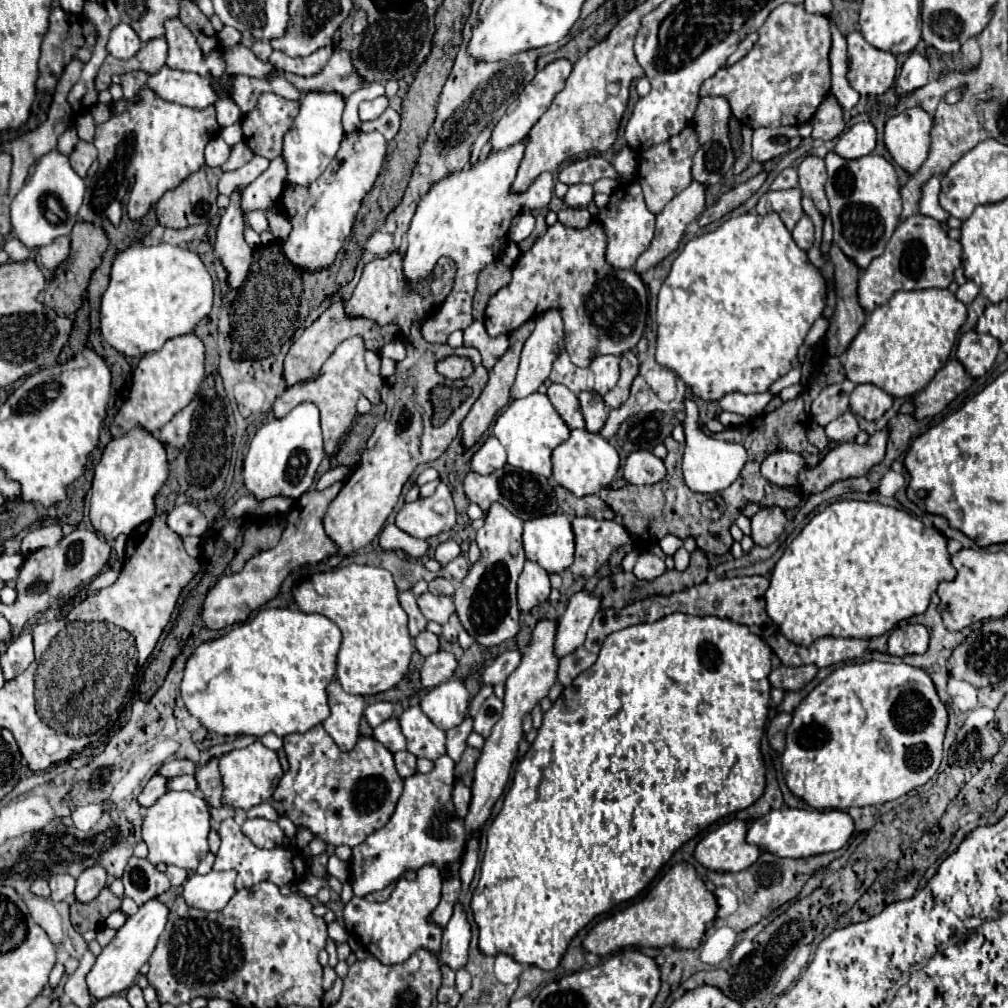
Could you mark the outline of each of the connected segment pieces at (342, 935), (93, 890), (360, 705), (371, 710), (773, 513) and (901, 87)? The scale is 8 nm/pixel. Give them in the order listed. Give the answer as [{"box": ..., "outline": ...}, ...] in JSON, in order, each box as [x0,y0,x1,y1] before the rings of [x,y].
[{"box":[328,922,348,946],"outline":[[[336,922],[328,924],[328,936],[330,936],[330,938],[336,942],[336,946],[348,940],[348,932],[346,932],[346,930],[344,930],[340,924],[336,924]]]},{"box":[74,864,106,904],"outline":[[[96,864],[96,866],[92,866],[92,868],[88,868],[80,874],[80,878],[76,880],[74,896],[76,896],[78,902],[88,904],[100,894],[100,890],[104,886],[106,886],[106,872],[104,872],[102,866]]]},{"box":[322,680,366,752],"outline":[[[332,680],[332,684],[328,686],[328,704],[332,714],[324,720],[322,726],[332,736],[336,746],[342,752],[348,752],[356,746],[356,740],[360,736],[358,724],[366,708],[366,702],[362,696],[344,692],[338,680]]]},{"box":[364,702,394,728],"outline":[[[378,702],[378,704],[372,704],[372,706],[366,708],[364,718],[368,720],[368,724],[372,728],[376,728],[380,722],[388,720],[392,716],[392,712],[394,712],[394,704],[392,702]]]},{"box":[752,508,786,546],"outline":[[[762,508],[752,518],[752,540],[756,546],[770,546],[784,530],[786,516],[780,508]]]},{"box":[896,52,930,98],"outline":[[[918,52],[908,54],[902,66],[902,72],[898,76],[898,82],[896,82],[896,96],[900,98],[904,94],[910,94],[912,90],[918,90],[920,86],[926,86],[928,76],[930,76],[928,60]]]}]

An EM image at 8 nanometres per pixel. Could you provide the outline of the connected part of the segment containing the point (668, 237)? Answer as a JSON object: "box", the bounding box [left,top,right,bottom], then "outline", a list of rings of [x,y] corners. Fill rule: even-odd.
{"box":[634,182,704,274],"outline":[[[692,182],[686,190],[682,190],[680,194],[676,194],[666,208],[656,216],[656,234],[654,240],[650,244],[650,250],[646,250],[634,266],[636,274],[644,274],[646,270],[654,268],[656,264],[660,264],[666,256],[670,256],[682,236],[684,236],[684,228],[694,222],[702,210],[704,210],[704,186],[698,182]]]}

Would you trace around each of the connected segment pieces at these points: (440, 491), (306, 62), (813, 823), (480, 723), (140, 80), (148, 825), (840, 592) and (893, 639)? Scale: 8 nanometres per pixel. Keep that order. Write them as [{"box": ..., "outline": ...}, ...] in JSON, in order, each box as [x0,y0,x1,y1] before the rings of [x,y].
[{"box":[394,482,456,540],"outline":[[[440,482],[430,498],[418,498],[412,504],[404,504],[396,514],[394,524],[406,534],[422,540],[448,532],[456,524],[454,502],[448,486]]]},{"box":[270,46,334,76],"outline":[[[324,46],[306,58],[290,58],[284,52],[274,50],[270,56],[270,64],[284,70],[284,72],[292,72],[298,76],[314,76],[328,64],[332,52],[334,52],[332,46]]]},{"box":[748,808,854,858],"outline":[[[780,808],[752,822],[748,842],[782,858],[808,858],[814,854],[840,850],[854,832],[854,820],[842,810],[798,810]]]},{"box":[474,696,502,738],"outline":[[[496,696],[486,698],[474,718],[474,732],[486,738],[492,732],[492,726],[500,720],[500,714],[502,714],[502,700],[498,700]]]},{"box":[120,71,150,102],"outline":[[[133,71],[120,76],[121,87],[124,98],[128,98],[130,102],[138,102],[136,96],[138,92],[145,86],[150,74],[144,71]]]},{"box":[142,792,210,870],"outline":[[[166,792],[154,806],[148,808],[142,824],[142,840],[146,842],[152,864],[172,864],[184,870],[196,870],[208,854],[210,812],[204,798],[192,792]]]},{"box":[766,502,956,646],"outline":[[[834,502],[804,526],[776,562],[766,590],[768,616],[798,646],[810,646],[822,636],[868,640],[890,632],[898,622],[926,612],[938,584],[956,578],[946,542],[936,528],[924,526],[904,510],[880,502]]]},{"box":[888,622,928,656],"outline":[[[902,622],[898,624],[888,638],[888,654],[906,656],[906,654],[924,654],[928,648],[928,630],[922,624]]]}]

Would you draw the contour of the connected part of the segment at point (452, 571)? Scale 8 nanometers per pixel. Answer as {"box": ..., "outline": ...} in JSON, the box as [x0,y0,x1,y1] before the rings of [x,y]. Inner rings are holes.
{"box":[446,556,468,584],"outline":[[[458,556],[454,558],[448,566],[446,566],[446,572],[454,578],[456,584],[460,584],[464,580],[464,576],[468,574],[468,560],[464,556]]]}

